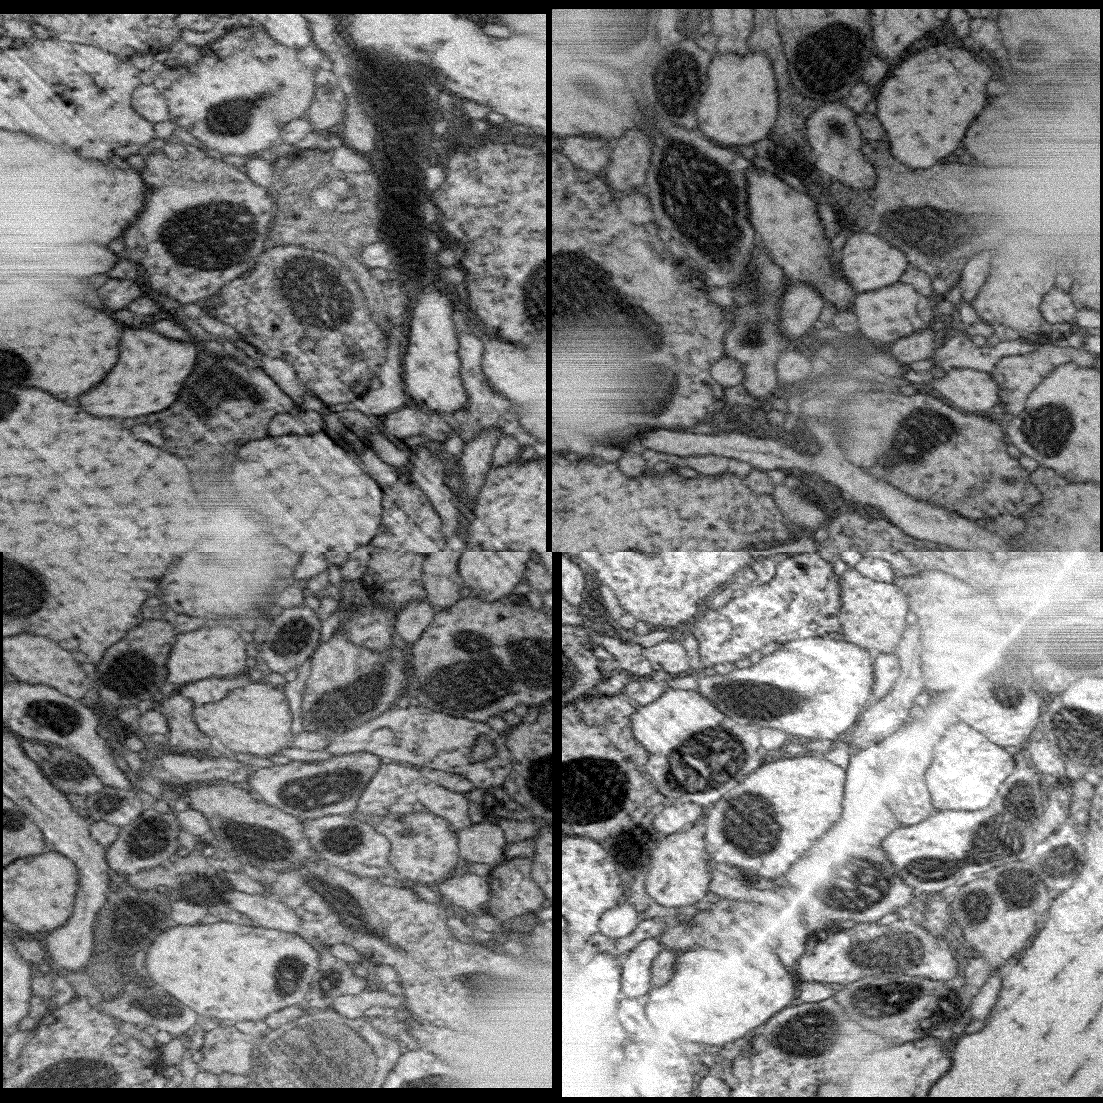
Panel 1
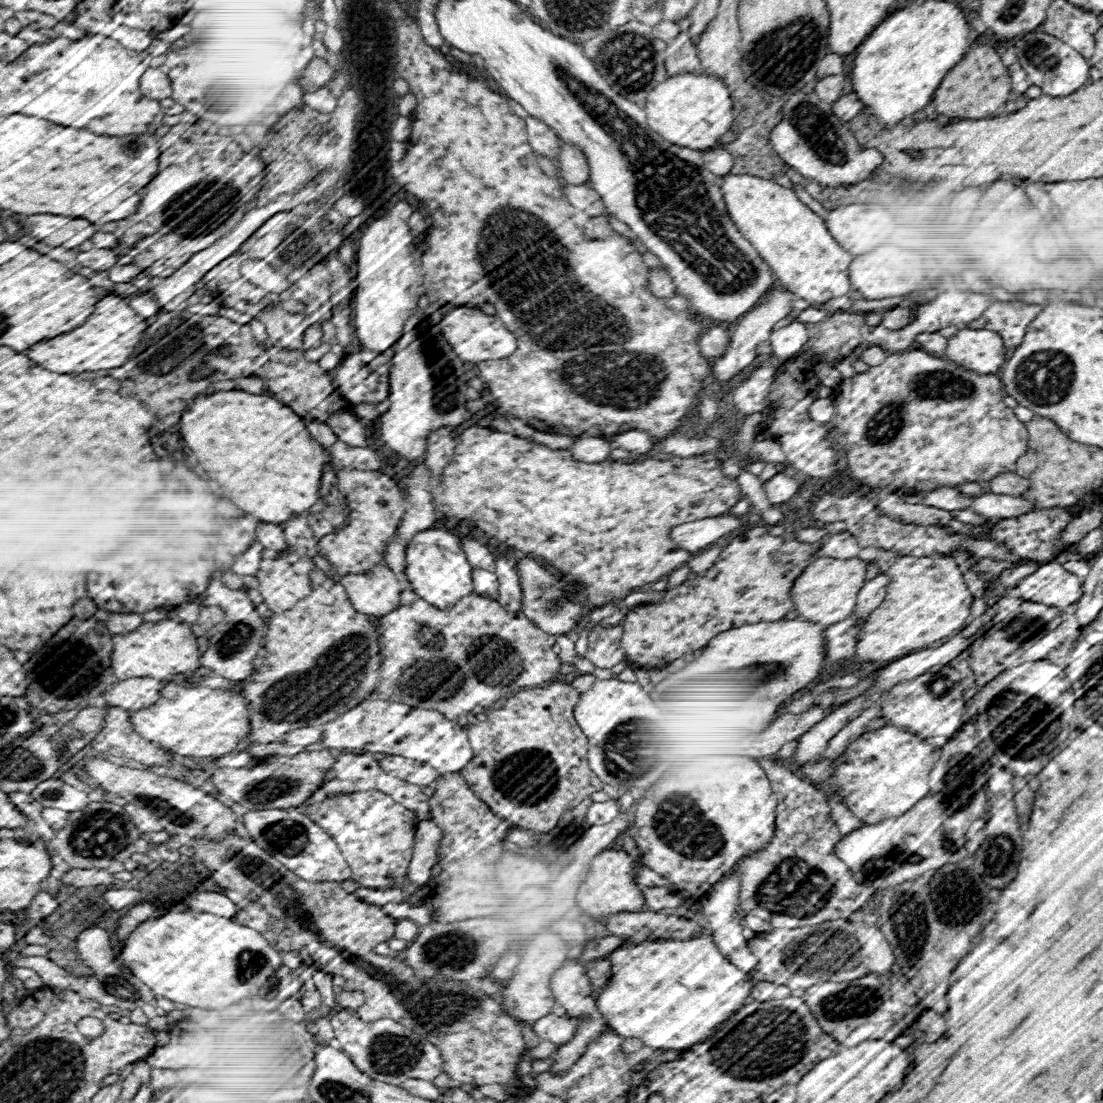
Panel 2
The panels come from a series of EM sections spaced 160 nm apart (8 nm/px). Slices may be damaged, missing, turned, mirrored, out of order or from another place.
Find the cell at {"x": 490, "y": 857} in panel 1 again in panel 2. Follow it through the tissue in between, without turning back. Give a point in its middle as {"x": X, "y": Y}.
{"x": 428, "y": 837}

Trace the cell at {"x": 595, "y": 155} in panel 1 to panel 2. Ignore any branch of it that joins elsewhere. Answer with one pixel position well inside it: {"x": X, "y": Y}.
{"x": 543, "y": 142}

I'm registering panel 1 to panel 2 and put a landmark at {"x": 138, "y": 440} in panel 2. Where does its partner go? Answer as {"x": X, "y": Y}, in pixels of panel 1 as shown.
{"x": 185, "y": 490}

